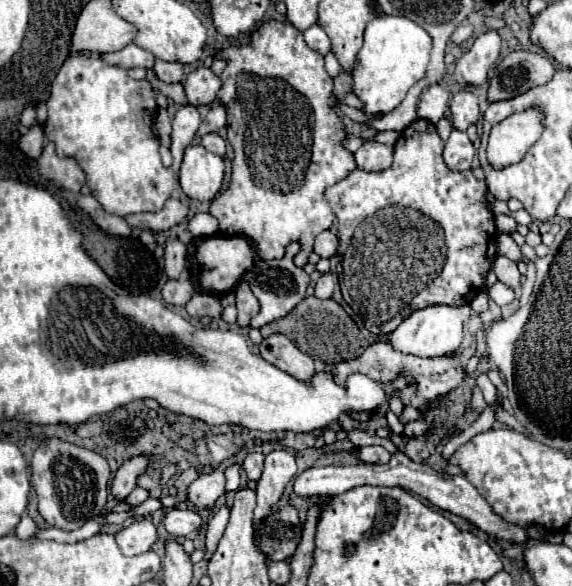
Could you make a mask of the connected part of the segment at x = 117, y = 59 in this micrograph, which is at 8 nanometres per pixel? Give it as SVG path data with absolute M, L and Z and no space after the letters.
M128 44L122 50L112 54L100 54L100 60L118 68L134 68L134 66L152 68L154 66L154 54L146 52L144 48L138 48L136 44Z

